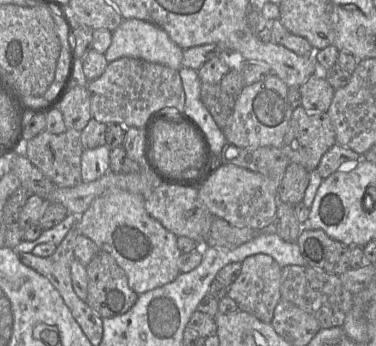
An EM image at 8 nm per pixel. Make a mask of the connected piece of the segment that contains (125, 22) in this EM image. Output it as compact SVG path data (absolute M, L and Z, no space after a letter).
M123 19L112 31L112 42L104 55L108 63L129 57L179 70L183 49L163 29L142 20Z

